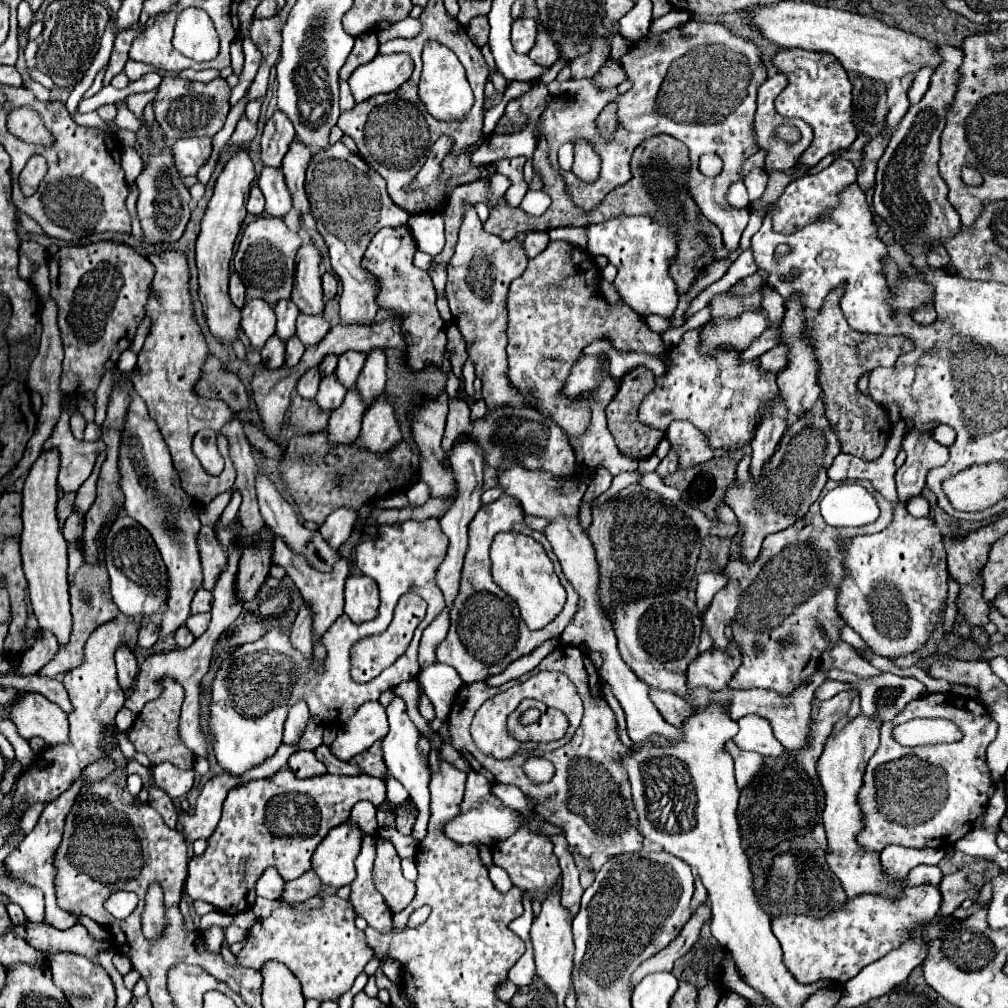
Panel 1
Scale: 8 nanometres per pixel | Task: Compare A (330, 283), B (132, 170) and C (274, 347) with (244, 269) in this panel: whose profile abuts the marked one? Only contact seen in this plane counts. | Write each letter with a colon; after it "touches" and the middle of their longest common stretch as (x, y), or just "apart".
A: apart
B: apart
C: apart

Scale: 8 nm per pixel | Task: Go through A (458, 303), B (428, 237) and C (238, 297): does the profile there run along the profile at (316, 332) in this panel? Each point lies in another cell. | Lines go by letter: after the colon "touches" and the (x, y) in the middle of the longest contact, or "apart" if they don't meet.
A: apart
B: apart
C: apart

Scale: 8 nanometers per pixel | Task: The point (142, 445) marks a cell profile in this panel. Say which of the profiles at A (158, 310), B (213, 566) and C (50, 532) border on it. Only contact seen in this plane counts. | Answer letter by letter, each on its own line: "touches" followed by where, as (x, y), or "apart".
A: touches (164, 442)
B: touches (199, 556)
C: apart

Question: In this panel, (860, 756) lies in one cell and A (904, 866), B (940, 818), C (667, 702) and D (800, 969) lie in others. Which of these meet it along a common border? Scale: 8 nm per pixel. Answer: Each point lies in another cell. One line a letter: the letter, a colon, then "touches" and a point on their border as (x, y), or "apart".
A: touches (886, 872)
B: touches (858, 795)
C: apart
D: touches (879, 895)

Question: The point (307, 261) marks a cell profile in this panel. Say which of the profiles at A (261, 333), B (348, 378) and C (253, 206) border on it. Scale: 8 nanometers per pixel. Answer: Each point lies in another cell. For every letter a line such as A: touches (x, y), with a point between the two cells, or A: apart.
A: apart
B: apart
C: apart

